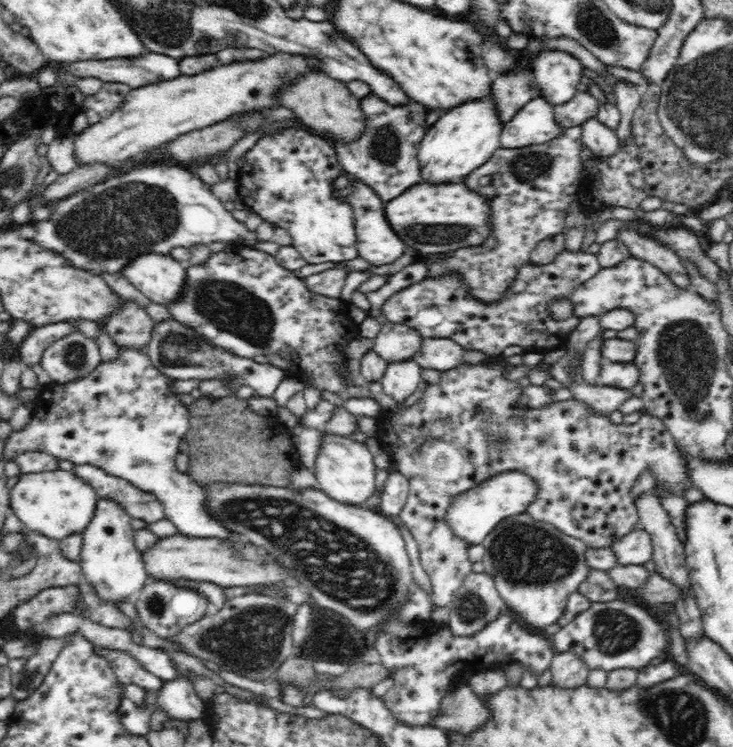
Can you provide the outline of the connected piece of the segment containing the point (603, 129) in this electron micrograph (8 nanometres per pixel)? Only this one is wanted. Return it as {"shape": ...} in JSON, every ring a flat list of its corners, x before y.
{"shape":[[597,117,582,122,580,126,583,146,588,147,597,158,608,158,618,152,619,142,615,131,600,122]]}

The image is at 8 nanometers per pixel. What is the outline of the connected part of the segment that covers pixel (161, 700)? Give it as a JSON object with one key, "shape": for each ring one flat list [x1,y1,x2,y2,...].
{"shape":[[182,676,165,682,156,694,156,704,167,718,175,720,200,719,206,711,205,703,196,695,194,684]]}

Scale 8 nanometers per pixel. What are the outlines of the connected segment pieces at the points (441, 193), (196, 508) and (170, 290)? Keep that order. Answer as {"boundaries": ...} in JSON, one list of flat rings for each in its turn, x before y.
{"boundaries":[[[420,182,384,204,384,215,390,228,394,229,406,246,415,248,424,255,446,253,462,246,480,246,490,236,491,203,468,188,464,182]],[[120,348,119,357,111,363,101,361,86,378,66,384,49,384,41,389,35,401,34,416,26,427,13,431,3,442,1,459,14,461,18,454,31,451,46,452,57,459,70,461,74,465,92,465,106,474,122,478,144,492,154,494,162,503,168,520,171,520,179,535,195,538,214,538,224,543,243,542,243,537,232,533,206,509,206,491,181,474,175,465,179,446,189,430,189,412,178,398,170,395,174,378,162,374,144,350]],[[142,254,120,270,152,302,168,306,184,290,186,264,163,254]]]}

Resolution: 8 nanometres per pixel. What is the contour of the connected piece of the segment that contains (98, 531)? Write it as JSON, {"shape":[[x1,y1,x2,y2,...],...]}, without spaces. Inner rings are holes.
{"shape":[[99,498,94,518,82,534,83,544,79,558,82,572,98,598,114,605,122,600,133,600,149,581,141,552,134,541,130,519,131,516,117,502,109,498]]}

